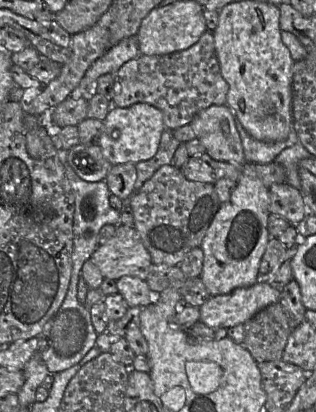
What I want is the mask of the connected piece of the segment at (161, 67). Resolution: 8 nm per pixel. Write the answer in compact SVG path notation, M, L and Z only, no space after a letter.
M205 31L198 42L183 51L167 55L139 55L129 60L114 74L113 101L117 107L130 107L136 103L150 104L163 113L165 129L173 130L191 123L195 115L212 105L227 103L229 85L223 78L217 59L213 32Z

